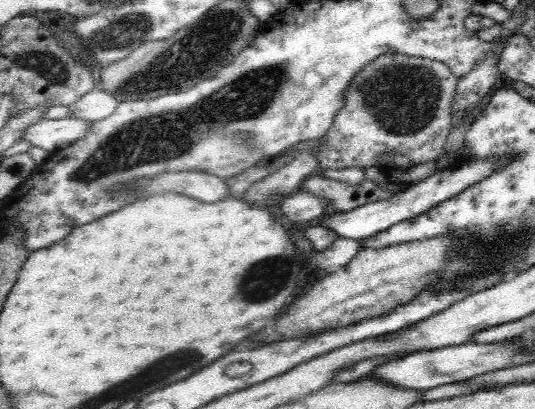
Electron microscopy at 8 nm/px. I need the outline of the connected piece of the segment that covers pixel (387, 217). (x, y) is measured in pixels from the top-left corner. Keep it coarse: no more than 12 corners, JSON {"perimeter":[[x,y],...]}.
{"perimeter":[[491,160],[463,162],[386,200],[320,221],[367,239],[485,179]]}

